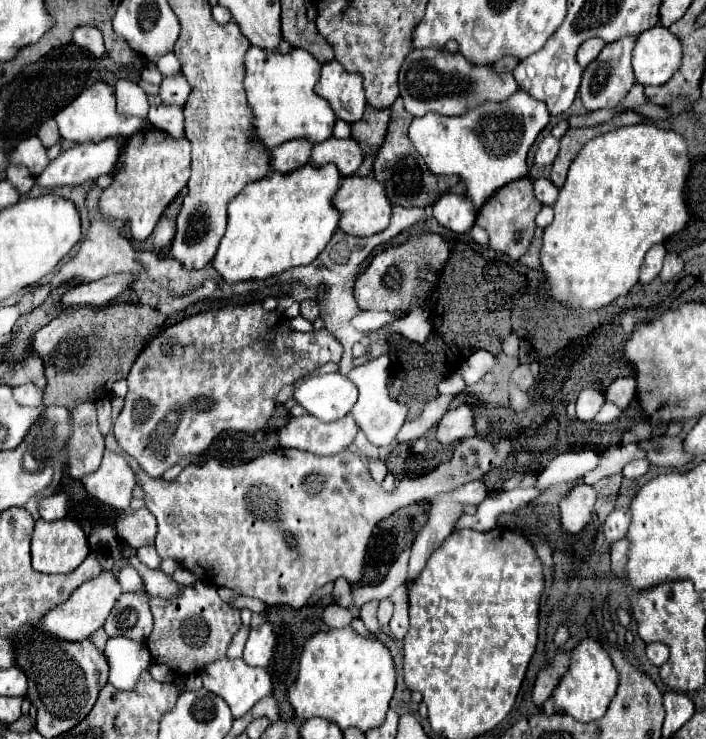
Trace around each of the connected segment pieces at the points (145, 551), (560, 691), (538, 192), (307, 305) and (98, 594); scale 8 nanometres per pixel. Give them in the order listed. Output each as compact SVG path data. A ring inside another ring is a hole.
M142 546L142 548L136 552L136 556L138 556L138 560L140 560L144 566L148 566L148 568L152 568L152 570L160 570L160 558L156 556L154 546Z
M592 638L582 640L574 650L572 650L572 664L562 678L562 682L556 686L552 698L556 702L556 708L560 708L564 714L580 720L580 722L592 722L598 720L606 714L616 690L618 690L618 672L608 656L608 652L594 642Z
M534 178L534 196L542 202L542 204L554 204L556 196L558 196L558 188L548 180L548 178Z
M314 300L300 302L300 316L304 316L310 322L314 322L318 318L318 306L316 306L316 302Z
M104 570L100 576L84 582L78 590L72 592L72 596L52 608L44 618L42 622L38 624L38 628L50 636L56 636L60 640L70 640L70 642L80 642L84 638L88 638L92 632L96 632L100 626L104 626L110 610L112 610L112 604L120 598L122 594L122 588L120 588L120 582L118 578L112 574L112 570Z

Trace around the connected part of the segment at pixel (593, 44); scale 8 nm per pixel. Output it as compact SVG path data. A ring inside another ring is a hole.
M590 38L590 40L586 40L586 42L578 48L578 64L580 64L582 68L586 68L586 66L602 52L604 46L606 46L606 42L604 42L602 38Z

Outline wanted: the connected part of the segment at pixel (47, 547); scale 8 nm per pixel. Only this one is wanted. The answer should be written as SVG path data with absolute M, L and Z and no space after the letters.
M40 518L36 522L34 536L32 536L32 568L34 570L44 574L68 574L76 570L88 554L90 554L90 548L88 548L86 534L76 522L68 518L54 520L54 522L46 522Z

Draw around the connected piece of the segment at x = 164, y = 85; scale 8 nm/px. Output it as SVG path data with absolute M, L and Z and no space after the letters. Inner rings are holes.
M182 72L162 78L162 82L160 82L160 98L162 98L164 104L184 106L188 94L190 94L190 86L188 86L188 80L184 78Z

